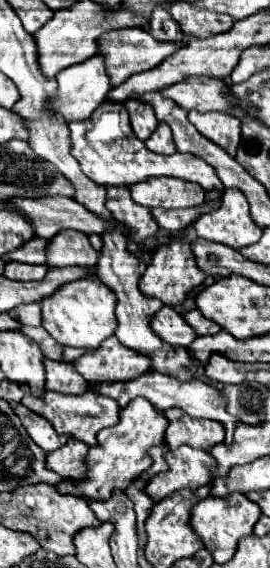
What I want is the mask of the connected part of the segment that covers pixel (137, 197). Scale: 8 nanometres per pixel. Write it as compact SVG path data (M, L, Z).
M151 177L143 183L135 183L131 187L131 197L135 203L151 209L181 209L201 205L205 201L205 191L201 185L177 177Z

